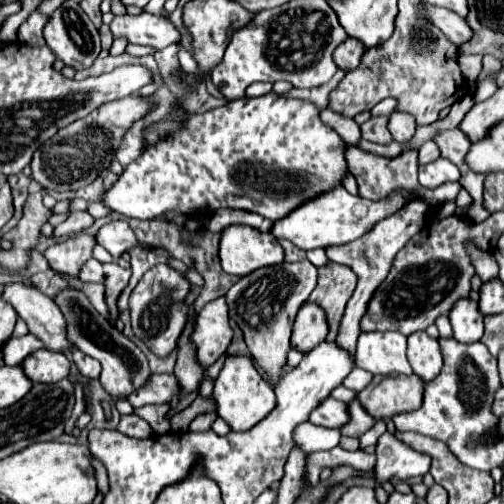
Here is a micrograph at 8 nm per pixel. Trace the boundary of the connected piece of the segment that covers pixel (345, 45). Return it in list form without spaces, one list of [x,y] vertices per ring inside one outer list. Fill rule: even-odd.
[[[345,39],[333,53],[333,61],[337,63],[337,67],[345,69],[345,71],[351,71],[359,65],[361,57],[365,53],[365,45],[359,41],[359,39]]]

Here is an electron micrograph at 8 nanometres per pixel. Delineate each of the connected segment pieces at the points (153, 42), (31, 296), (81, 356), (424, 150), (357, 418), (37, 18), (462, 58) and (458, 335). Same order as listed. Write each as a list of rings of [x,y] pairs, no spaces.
[[[151,13],[117,15],[111,21],[111,33],[115,39],[123,37],[129,43],[147,45],[153,49],[163,49],[179,41],[179,31],[167,19]]]
[[[7,283],[3,299],[15,307],[19,317],[25,319],[29,331],[37,335],[47,349],[63,351],[71,347],[59,307],[37,285]]]
[[[73,349],[73,361],[79,369],[81,375],[89,377],[89,379],[99,379],[99,373],[101,373],[101,363],[97,363],[97,359],[91,359],[87,357],[85,353],[81,353],[79,349]]]
[[[431,141],[423,143],[423,147],[419,149],[419,163],[421,163],[421,165],[431,163],[431,161],[433,161],[433,159],[437,159],[437,157],[439,157],[439,149],[437,149]]]
[[[357,397],[351,403],[347,403],[347,407],[349,407],[349,423],[341,427],[341,435],[361,437],[375,423],[375,419],[365,411],[365,407],[361,407],[361,403],[357,403]]]
[[[33,11],[29,15],[29,19],[19,27],[19,43],[33,45],[33,47],[45,45],[45,39],[43,39],[43,33],[41,33],[45,23],[47,23],[47,15],[41,15],[41,13]]]
[[[459,55],[459,67],[467,81],[475,81],[481,73],[481,55]]]
[[[465,297],[459,299],[457,305],[449,311],[449,319],[453,325],[453,335],[461,343],[475,343],[483,335],[483,315],[477,307],[477,301]]]

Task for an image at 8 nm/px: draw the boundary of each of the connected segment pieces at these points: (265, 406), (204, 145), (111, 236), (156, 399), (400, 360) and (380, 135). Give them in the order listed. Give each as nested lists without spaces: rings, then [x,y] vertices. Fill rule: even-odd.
[[[241,355],[227,357],[219,377],[215,379],[213,397],[217,401],[217,415],[225,419],[233,431],[249,431],[261,419],[265,419],[277,405],[273,387],[261,379],[257,369],[253,367],[253,361]]]
[[[271,91],[253,99],[243,97],[229,101],[227,105],[203,115],[191,115],[183,131],[145,149],[121,173],[117,183],[103,193],[101,201],[111,211],[135,219],[153,219],[169,209],[177,209],[187,215],[207,215],[219,207],[235,207],[277,221],[307,199],[331,189],[335,183],[341,183],[347,171],[343,157],[345,149],[347,145],[341,137],[319,119],[319,109],[313,103],[281,97]]]
[[[111,221],[103,225],[95,237],[97,237],[97,243],[113,255],[113,259],[119,259],[121,253],[127,251],[129,247],[141,245],[125,221]]]
[[[167,373],[151,375],[149,383],[145,383],[141,391],[133,391],[133,395],[129,395],[129,403],[133,407],[143,407],[149,403],[169,403],[175,393],[177,393],[175,375],[167,375]]]
[[[399,331],[361,333],[355,351],[355,365],[373,375],[411,375],[405,355],[407,337]]]
[[[371,117],[367,123],[361,125],[363,139],[373,141],[373,143],[383,143],[383,145],[391,143],[393,139],[387,129],[387,121],[389,121],[389,117]]]

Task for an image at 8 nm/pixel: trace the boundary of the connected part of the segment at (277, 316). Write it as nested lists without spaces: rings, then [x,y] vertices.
[[[297,261],[297,263],[279,263],[271,267],[261,267],[245,277],[241,277],[225,295],[229,303],[229,315],[239,323],[245,333],[245,343],[255,357],[255,361],[265,369],[275,385],[281,367],[287,361],[289,351],[289,337],[291,327],[295,321],[297,311],[307,301],[311,291],[317,285],[317,267],[311,261]]]

